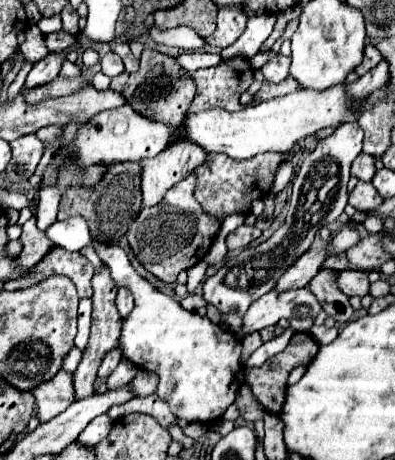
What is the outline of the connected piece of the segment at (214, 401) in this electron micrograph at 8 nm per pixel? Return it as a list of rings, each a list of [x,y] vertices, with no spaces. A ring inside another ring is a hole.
[[[69,217],[65,221],[57,221],[49,227],[47,231],[49,239],[63,247],[65,251],[79,251],[83,245],[93,245],[97,255],[103,259],[103,263],[111,269],[111,277],[117,285],[127,287],[133,297],[135,297],[135,307],[133,311],[123,319],[123,333],[121,333],[121,341],[119,347],[123,351],[123,357],[129,359],[131,363],[135,363],[139,369],[143,371],[153,371],[159,375],[159,387],[157,387],[157,395],[169,403],[171,411],[175,417],[181,417],[189,423],[211,423],[223,417],[225,409],[235,401],[235,395],[240,389],[240,385],[244,382],[244,371],[241,363],[241,341],[237,339],[237,335],[233,335],[231,331],[221,331],[219,325],[211,323],[207,317],[199,317],[193,311],[185,311],[179,301],[175,301],[169,295],[159,293],[147,279],[143,279],[133,265],[129,263],[127,253],[113,243],[105,243],[99,247],[99,243],[93,243],[87,223],[81,217]]]

